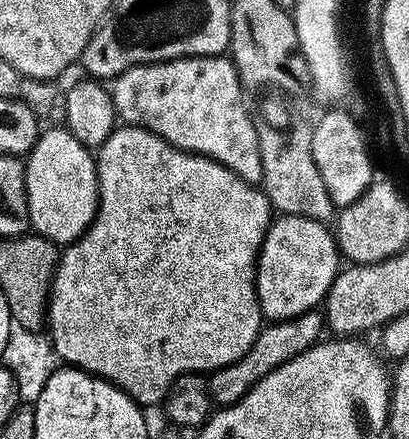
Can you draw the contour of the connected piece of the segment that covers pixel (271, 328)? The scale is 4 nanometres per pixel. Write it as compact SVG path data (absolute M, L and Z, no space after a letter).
M321 310L305 311L291 319L270 321L259 331L256 341L232 365L221 367L219 371L209 372L208 390L211 400L218 405L229 405L240 400L253 389L268 373L272 373L280 365L292 361L300 353L314 346L323 338L324 315Z

